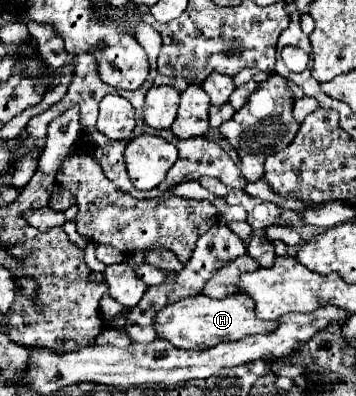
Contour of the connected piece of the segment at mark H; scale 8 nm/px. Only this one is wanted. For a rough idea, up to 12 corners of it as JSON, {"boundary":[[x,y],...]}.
{"boundary":[[246,293],[186,297],[156,315],[180,349],[270,333]]}

